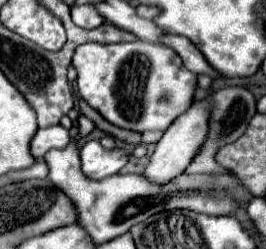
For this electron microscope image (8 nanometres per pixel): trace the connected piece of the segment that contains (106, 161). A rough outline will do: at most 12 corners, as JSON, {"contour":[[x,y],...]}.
{"contour":[[99,140],[81,148],[85,176],[93,180],[117,174],[129,154]]}

